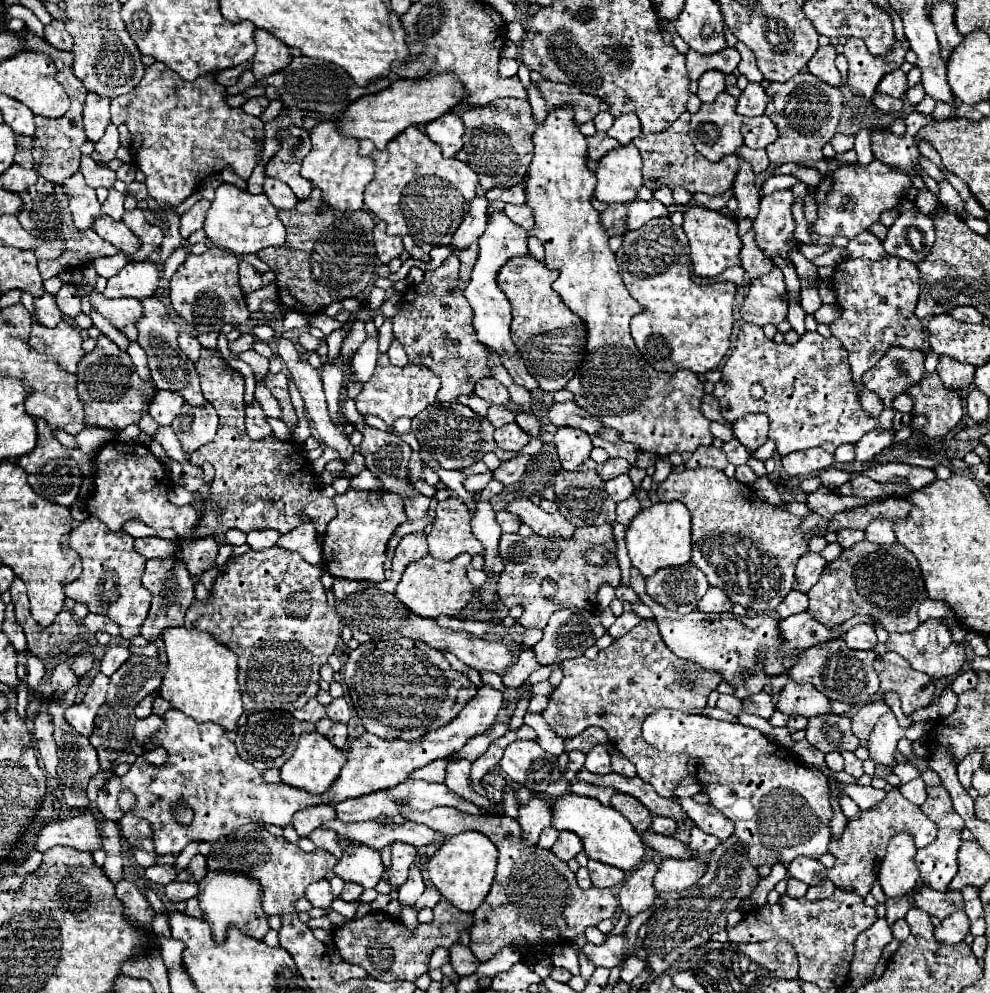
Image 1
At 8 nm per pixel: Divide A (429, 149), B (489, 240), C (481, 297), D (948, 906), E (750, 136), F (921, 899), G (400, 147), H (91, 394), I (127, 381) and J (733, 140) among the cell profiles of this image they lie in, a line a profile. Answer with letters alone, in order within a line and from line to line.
A G
B C
D F
E
H I
J

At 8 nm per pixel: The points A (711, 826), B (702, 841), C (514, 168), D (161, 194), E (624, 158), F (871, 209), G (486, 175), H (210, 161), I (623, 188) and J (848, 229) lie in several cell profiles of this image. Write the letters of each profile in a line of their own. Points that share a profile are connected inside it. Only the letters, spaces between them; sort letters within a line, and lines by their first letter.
A
B
C G
D H
E I
F J

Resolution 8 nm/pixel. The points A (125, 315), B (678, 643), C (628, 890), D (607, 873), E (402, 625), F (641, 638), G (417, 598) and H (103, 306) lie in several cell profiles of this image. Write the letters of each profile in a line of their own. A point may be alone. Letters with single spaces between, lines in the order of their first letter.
A H
B
C
D
E
F
G

